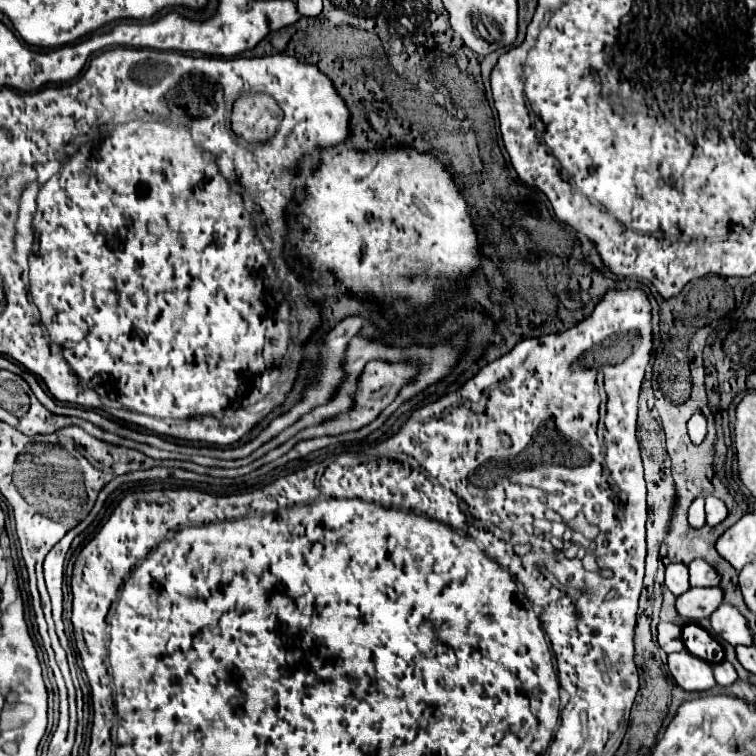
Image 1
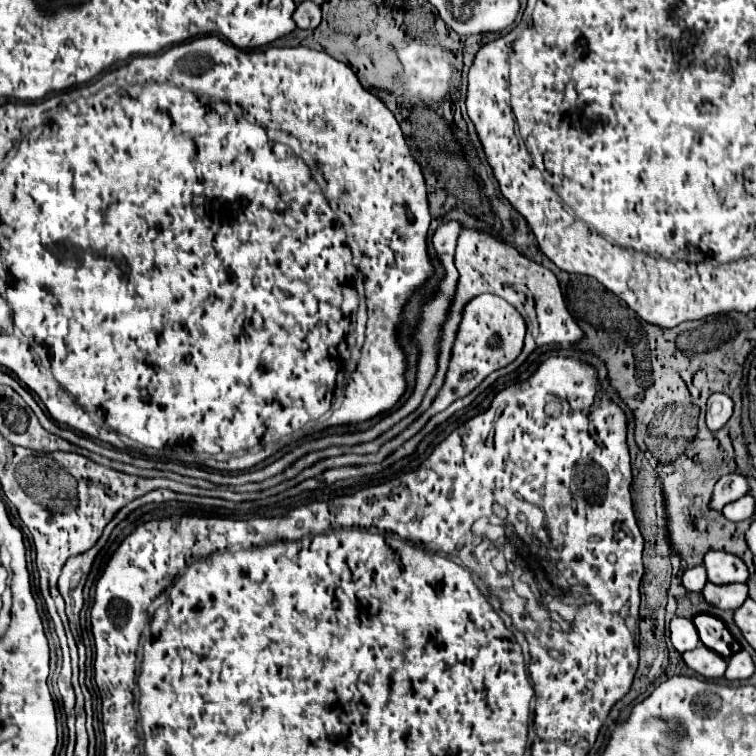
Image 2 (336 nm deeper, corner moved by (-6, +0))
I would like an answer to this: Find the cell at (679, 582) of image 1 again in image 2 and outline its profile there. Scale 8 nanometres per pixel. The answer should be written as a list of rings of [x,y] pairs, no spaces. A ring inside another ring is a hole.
[[[691,567],[683,573],[683,585],[687,591],[703,591],[707,583],[707,571],[705,567]]]

